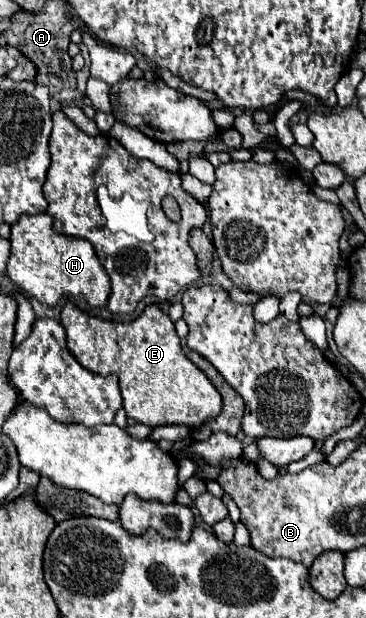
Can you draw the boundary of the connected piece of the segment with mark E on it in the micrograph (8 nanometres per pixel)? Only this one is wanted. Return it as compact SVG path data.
M67 302L61 312L61 324L67 330L67 348L83 368L119 378L123 410L131 420L151 428L163 424L201 428L207 420L221 414L221 394L183 354L175 324L159 306L147 306L137 320L123 324L89 316L73 302Z

